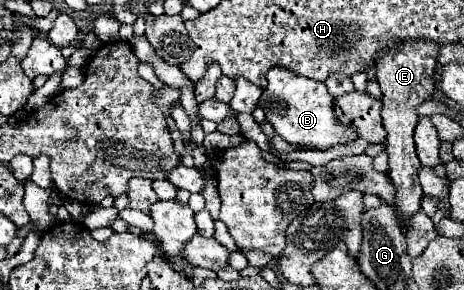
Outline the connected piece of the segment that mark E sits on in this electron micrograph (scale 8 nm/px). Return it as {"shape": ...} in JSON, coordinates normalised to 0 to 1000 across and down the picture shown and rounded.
{"shape":[[[905,138],[905,145],[879,145],[858,166],[845,166],[832,179],[832,193],[819,193],[810,221],[810,269],[823,303],[823,421],[836,455],[832,469],[832,524],[836,524],[836,614],[853,648],[849,676],[849,738],[853,759],[875,800],[871,772],[879,766],[884,745],[892,745],[905,724],[909,697],[909,641],[901,628],[901,593],[905,593],[905,552],[897,531],[892,503],[892,448],[901,428],[897,400],[897,366],[927,345],[935,310],[940,310],[940,241],[944,241],[944,179],[948,159],[927,145],[927,138]]]}

